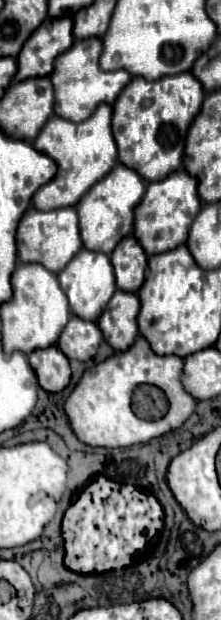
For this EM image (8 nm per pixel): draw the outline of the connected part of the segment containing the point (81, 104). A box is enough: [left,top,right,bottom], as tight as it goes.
[51,38,131,120]

